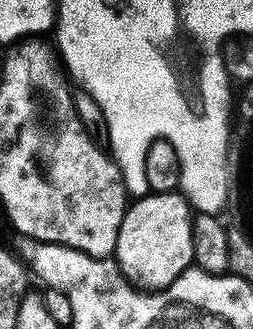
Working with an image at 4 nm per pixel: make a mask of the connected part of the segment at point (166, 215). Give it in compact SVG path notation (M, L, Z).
M179 192L153 193L133 200L124 210L114 260L131 285L140 291L165 289L193 264L193 210Z

